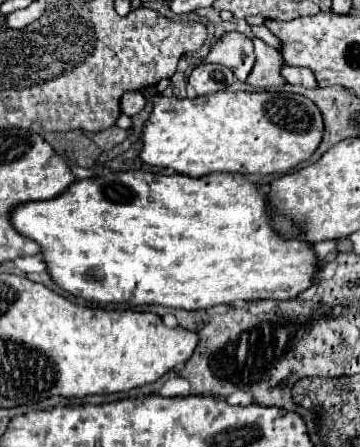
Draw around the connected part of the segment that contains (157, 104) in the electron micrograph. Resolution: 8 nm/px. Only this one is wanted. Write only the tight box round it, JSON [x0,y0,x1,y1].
[141,92,325,178]

